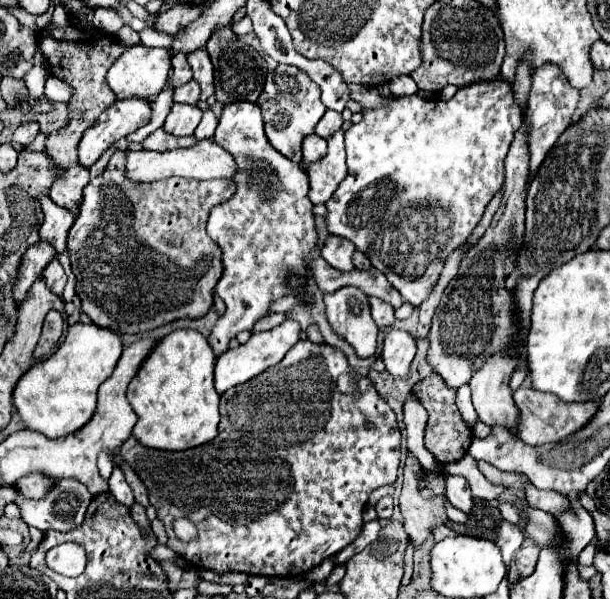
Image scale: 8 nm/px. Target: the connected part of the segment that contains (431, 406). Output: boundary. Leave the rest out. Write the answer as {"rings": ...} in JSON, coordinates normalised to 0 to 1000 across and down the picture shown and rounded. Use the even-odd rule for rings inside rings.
{"rings":[[[703,626],[677,646],[677,659],[690,669],[690,676],[703,689],[703,706],[700,706],[700,716],[697,716],[697,746],[726,776],[752,770],[766,756],[766,750],[772,743],[772,733],[775,733],[775,723],[762,710],[762,703],[759,703],[759,696],[756,696],[756,689],[746,676],[746,653],[730,643],[726,629]]]}

